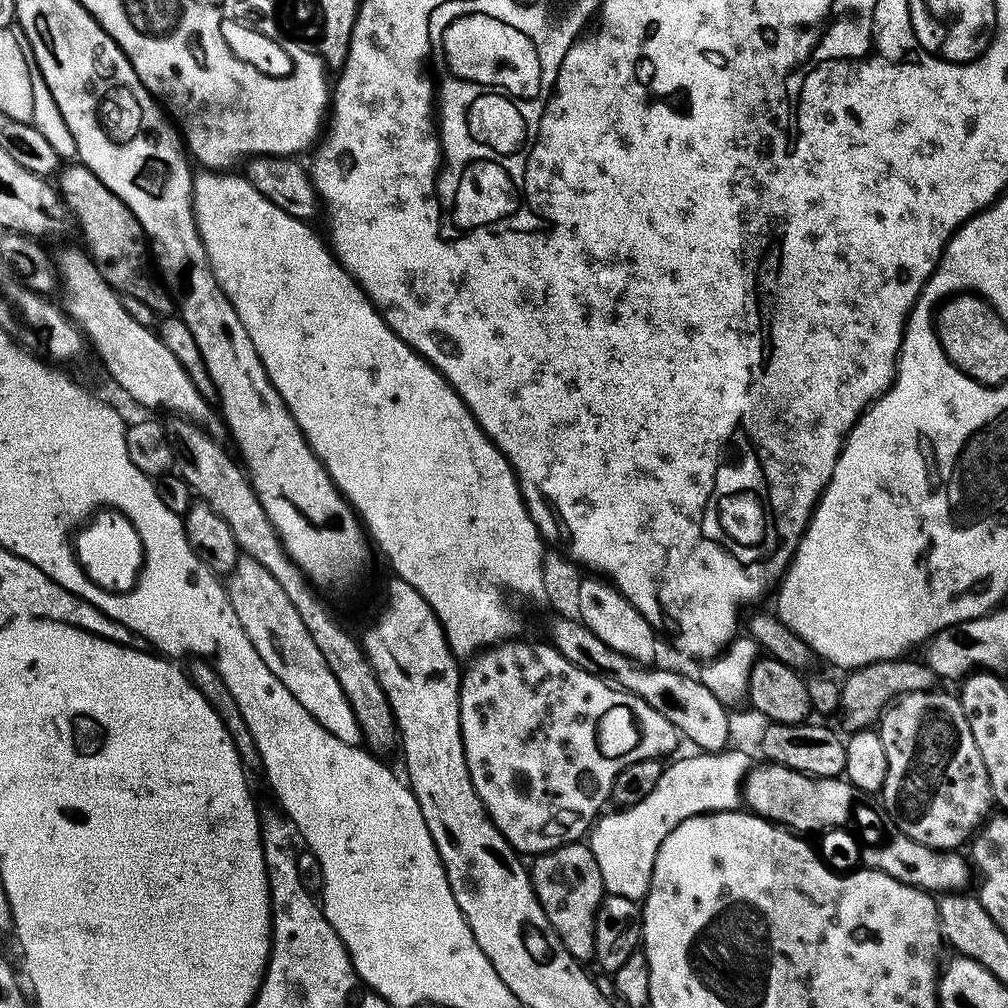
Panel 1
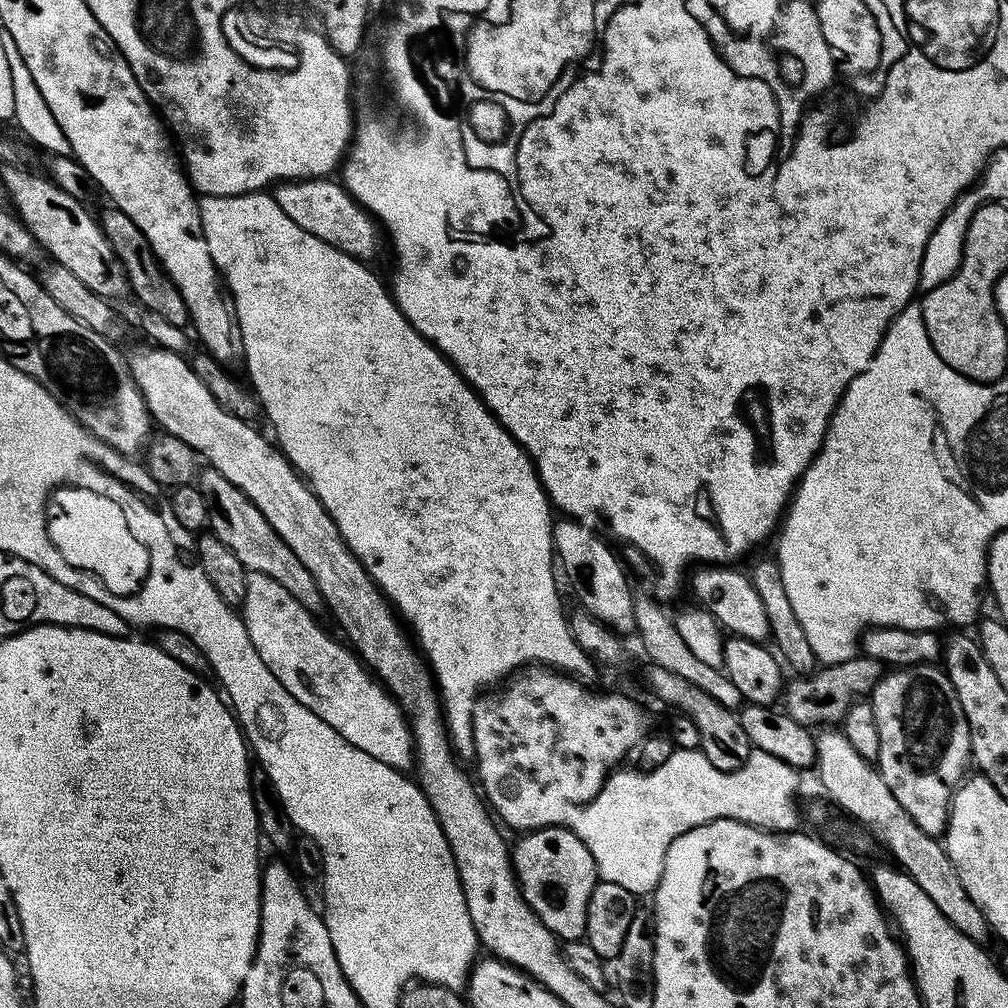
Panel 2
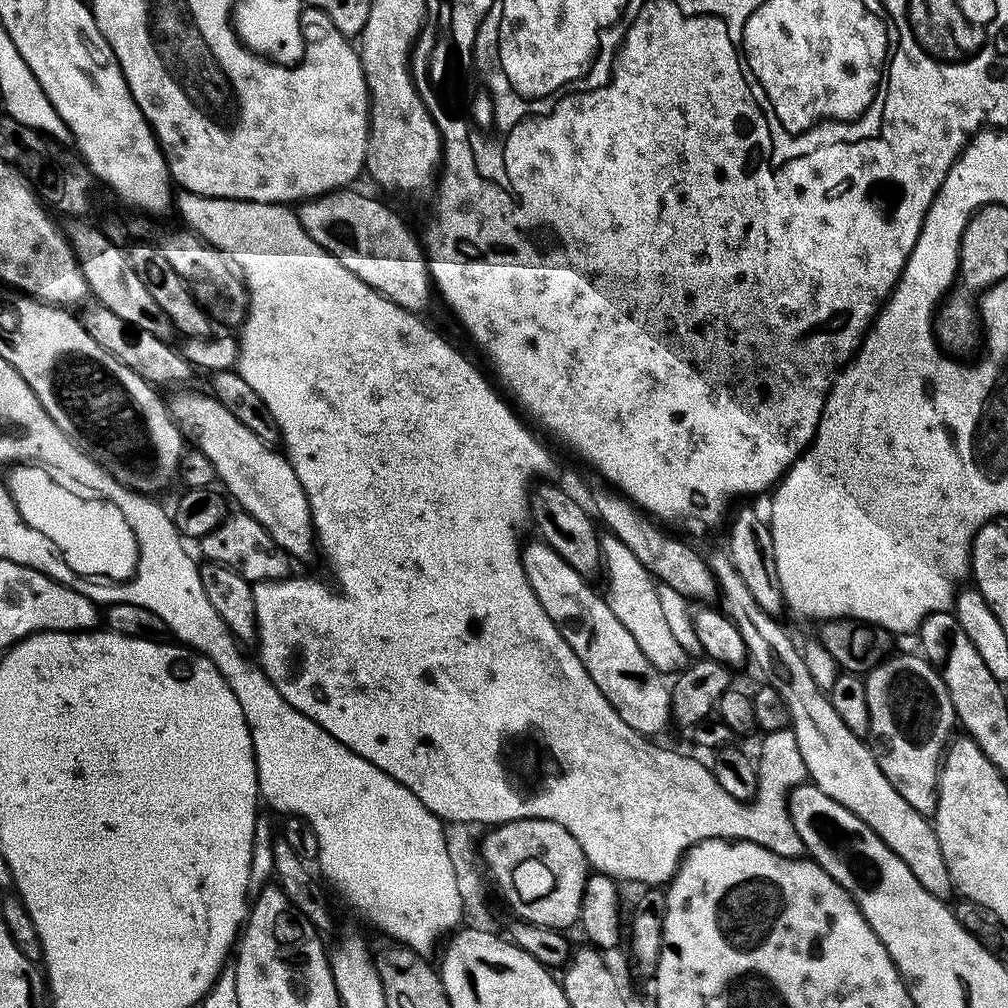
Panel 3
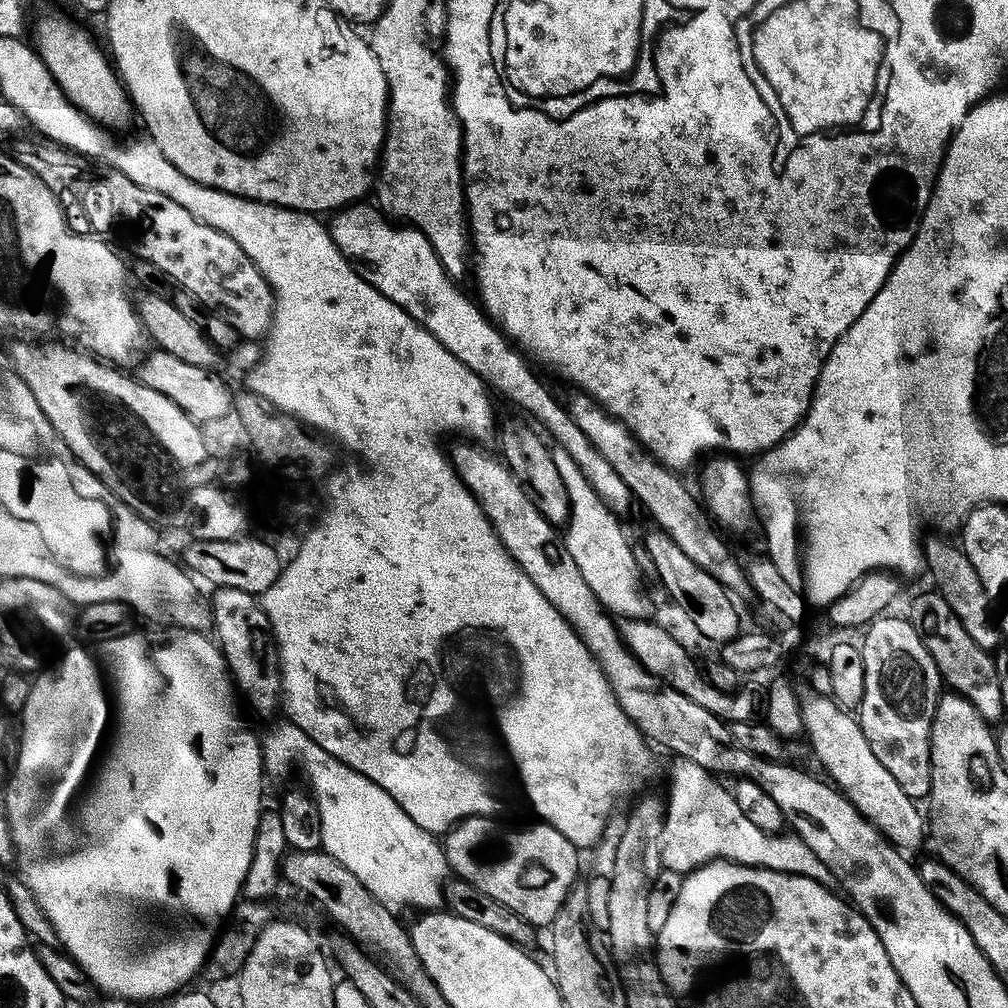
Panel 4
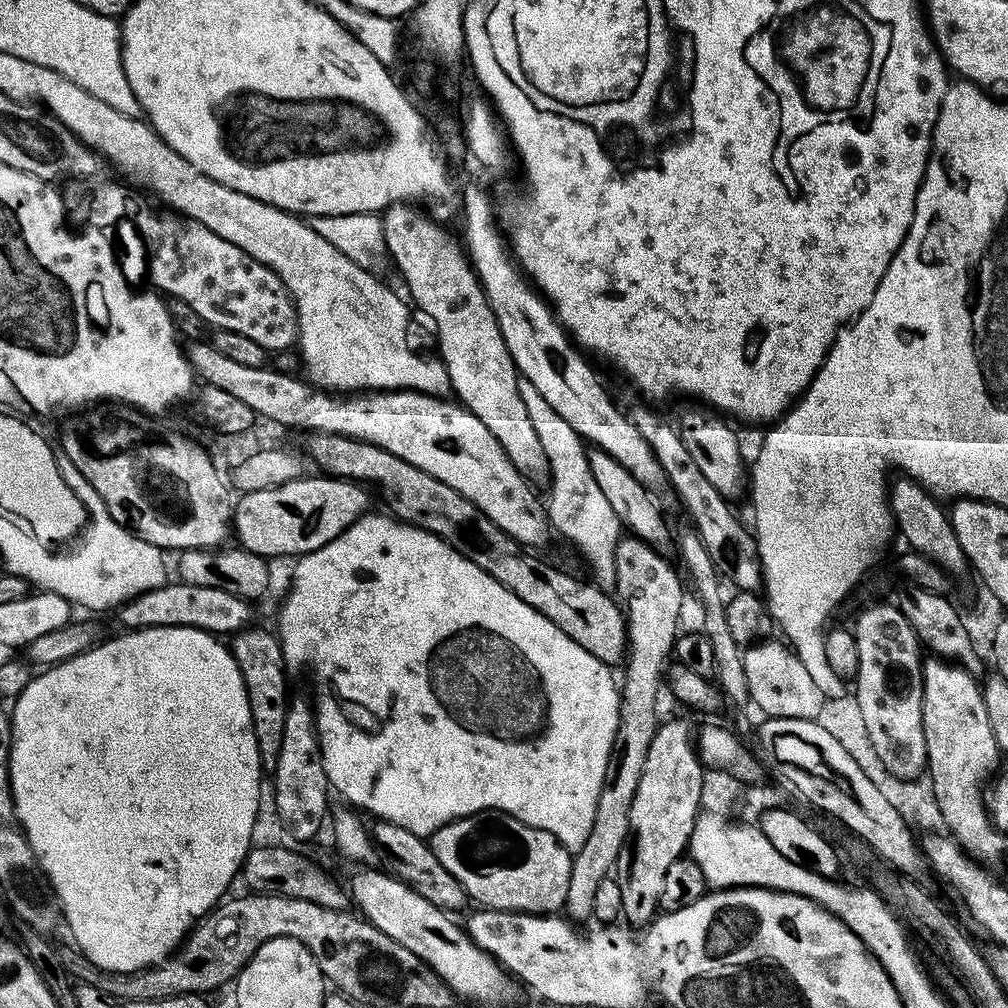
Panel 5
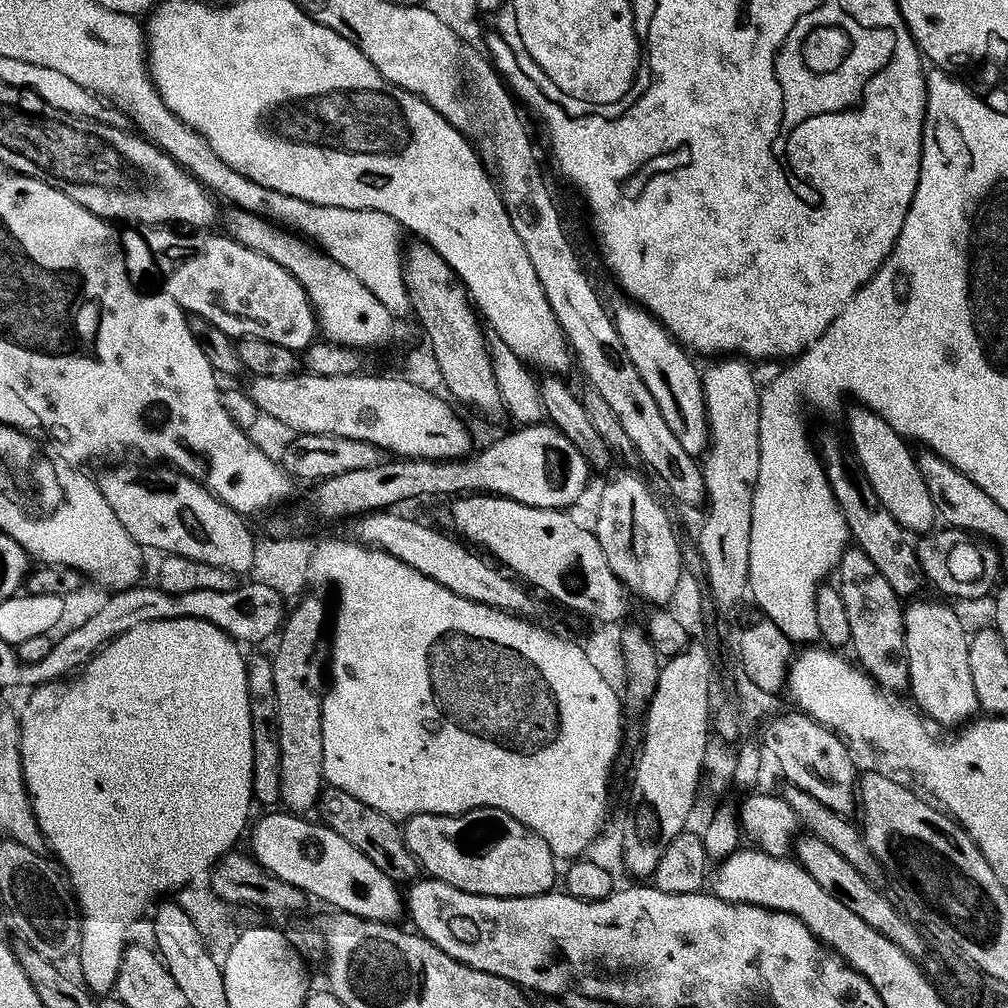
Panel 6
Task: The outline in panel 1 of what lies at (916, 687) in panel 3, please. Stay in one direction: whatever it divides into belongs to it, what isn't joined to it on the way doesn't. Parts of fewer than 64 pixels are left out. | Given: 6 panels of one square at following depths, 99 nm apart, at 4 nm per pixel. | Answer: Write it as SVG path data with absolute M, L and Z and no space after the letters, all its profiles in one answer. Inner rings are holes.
M929 690L927 692L906 692L895 702L888 705L880 714L878 721L878 731L880 733L880 741L882 742L882 750L886 750L886 778L882 789L882 805L891 816L891 823L895 825L900 832L909 836L914 842L918 842L922 846L930 846L937 850L956 850L961 846L960 843L967 841L984 823L989 815L988 807L993 807L992 787L988 781L986 774L986 766L982 762L982 754L978 754L978 746L974 742L974 734L970 734L970 722L966 722L966 714L960 705L959 695L948 692L936 692L937 690Z

